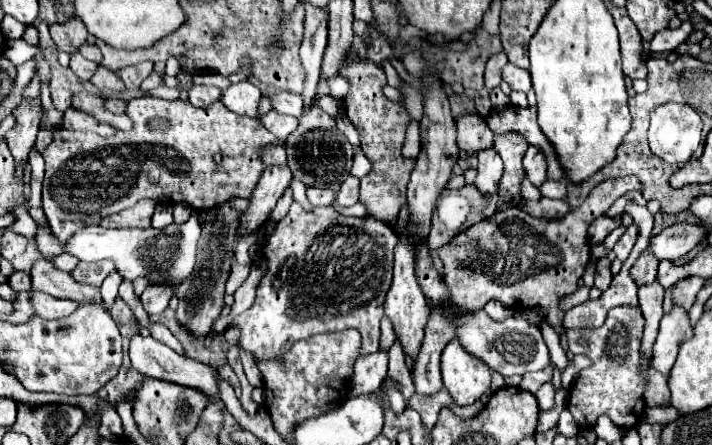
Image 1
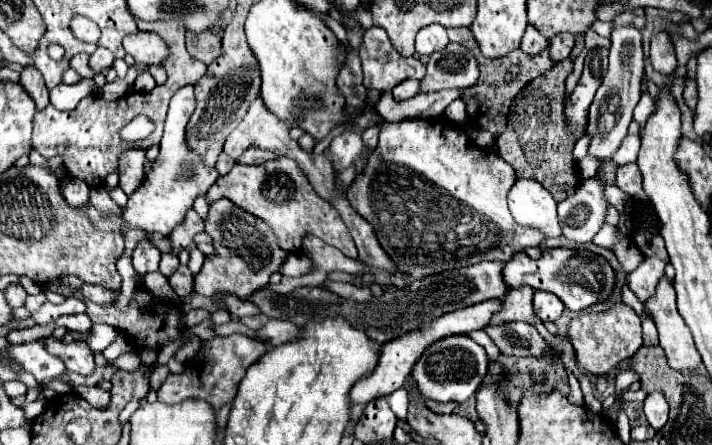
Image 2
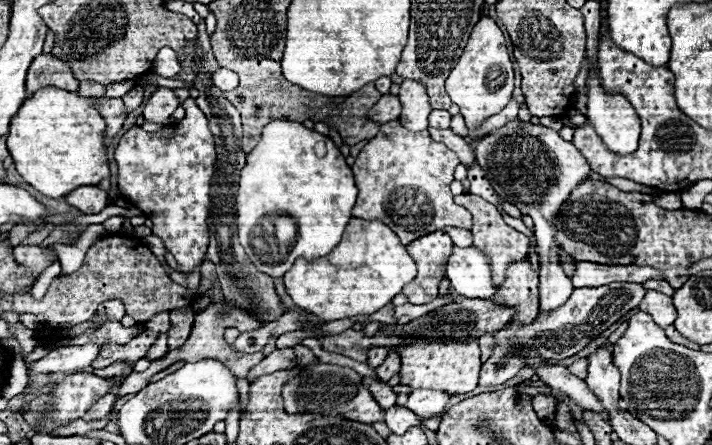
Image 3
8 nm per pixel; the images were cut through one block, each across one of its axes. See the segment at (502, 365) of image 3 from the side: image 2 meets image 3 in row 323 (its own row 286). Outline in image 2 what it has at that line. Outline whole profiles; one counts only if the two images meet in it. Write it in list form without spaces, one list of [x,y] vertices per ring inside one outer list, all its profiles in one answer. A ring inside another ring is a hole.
[[[552,248],[552,250],[542,250],[540,260],[528,258],[524,252],[516,252],[516,256],[506,262],[504,266],[504,280],[510,288],[516,286],[532,286],[534,290],[544,290],[556,294],[568,310],[580,312],[586,310],[598,302],[604,302],[612,296],[614,284],[616,284],[616,274],[610,262],[594,254],[590,250],[570,250],[570,248]]]

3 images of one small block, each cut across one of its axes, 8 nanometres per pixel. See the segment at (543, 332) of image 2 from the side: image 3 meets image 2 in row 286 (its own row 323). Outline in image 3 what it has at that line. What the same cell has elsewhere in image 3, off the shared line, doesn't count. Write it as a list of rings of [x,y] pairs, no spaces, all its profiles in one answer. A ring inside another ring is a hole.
[[[514,262],[506,270],[506,280],[498,286],[494,296],[498,306],[512,306],[516,314],[512,322],[526,326],[538,316],[538,276],[530,262]]]

